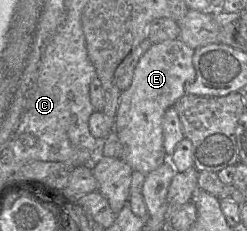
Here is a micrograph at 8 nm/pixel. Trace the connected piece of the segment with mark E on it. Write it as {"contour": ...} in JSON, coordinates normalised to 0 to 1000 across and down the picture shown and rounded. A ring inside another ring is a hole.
{"contour":[[[725,165],[615,190],[563,255],[526,372],[490,398],[466,498],[462,567],[494,628],[490,688],[538,740],[563,740],[595,758],[684,693],[664,654],[660,511],[672,476],[704,459],[709,442],[753,403],[753,372],[789,346],[794,312],[777,268],[781,234],[785,216]]]}

